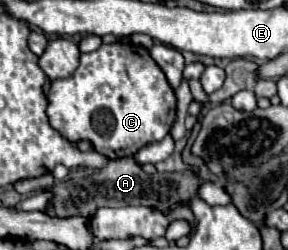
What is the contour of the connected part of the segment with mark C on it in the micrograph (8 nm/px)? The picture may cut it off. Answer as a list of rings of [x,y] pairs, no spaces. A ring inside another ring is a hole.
[[[132,42],[102,44],[90,54],[80,54],[80,66],[76,72],[70,78],[52,80],[46,100],[46,114],[54,130],[58,130],[66,140],[68,136],[76,136],[74,142],[88,140],[96,152],[110,160],[134,156],[142,146],[162,140],[170,132],[176,118],[176,96],[164,72],[144,46],[136,46]]]

